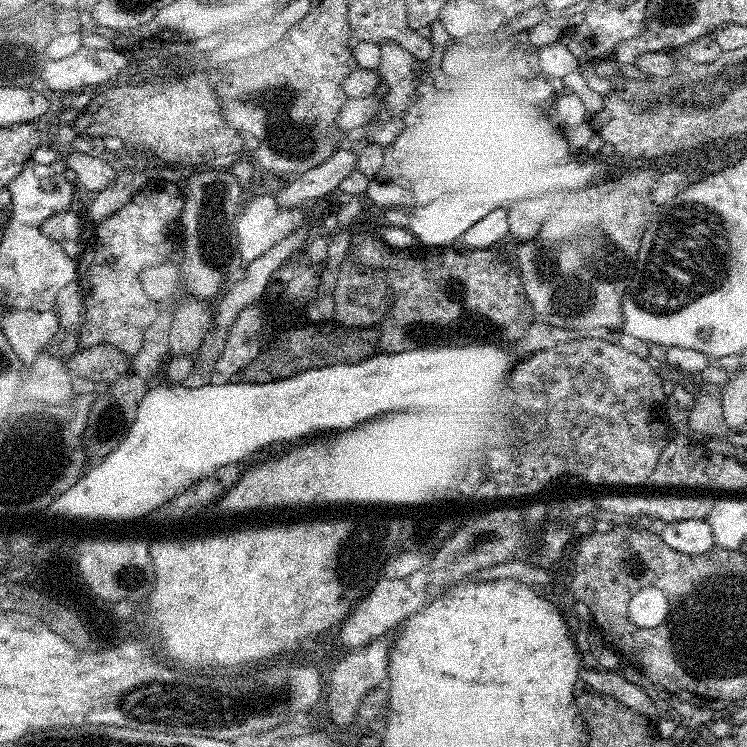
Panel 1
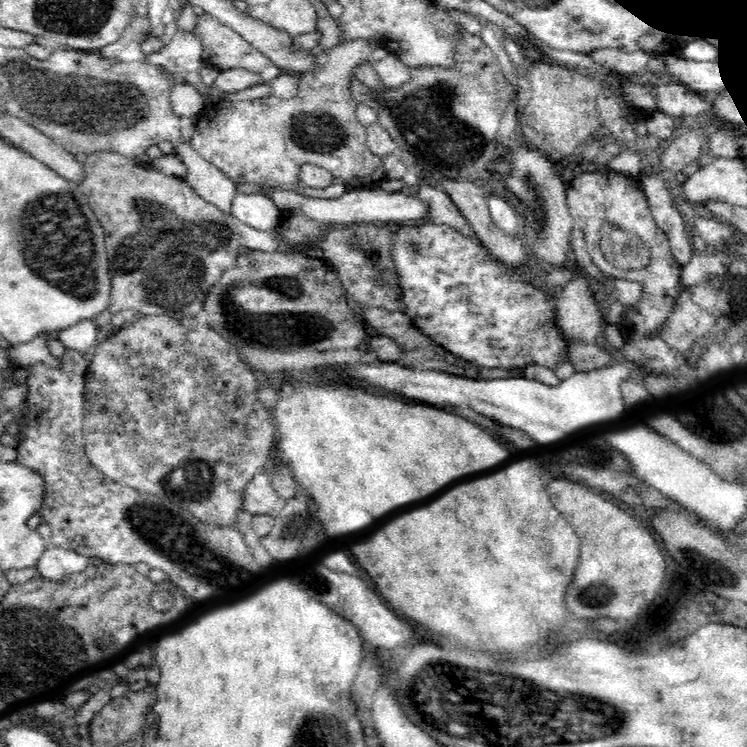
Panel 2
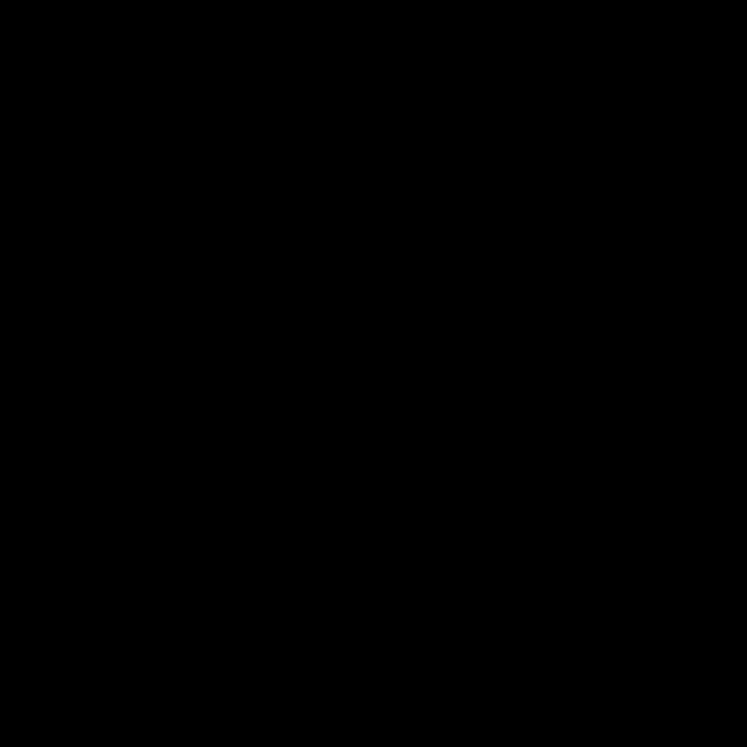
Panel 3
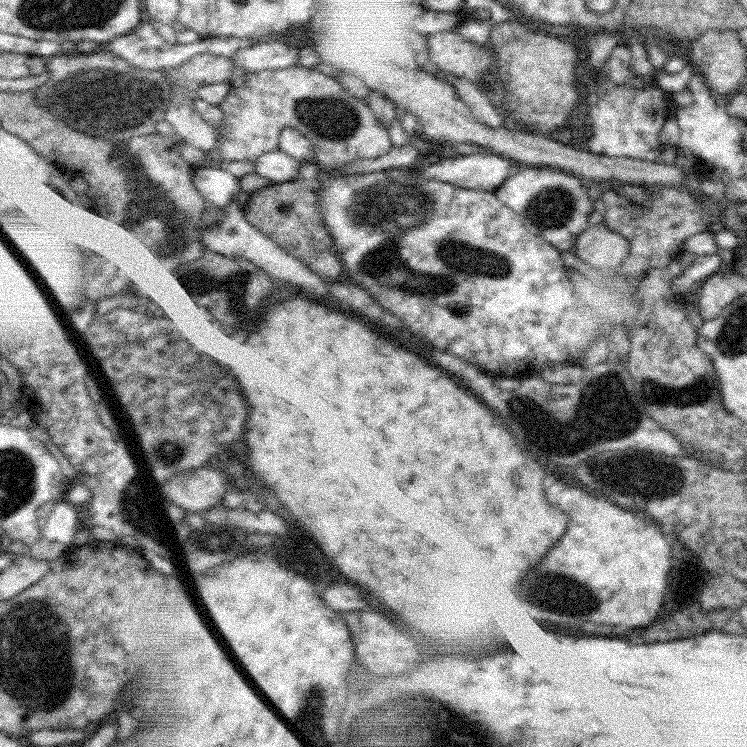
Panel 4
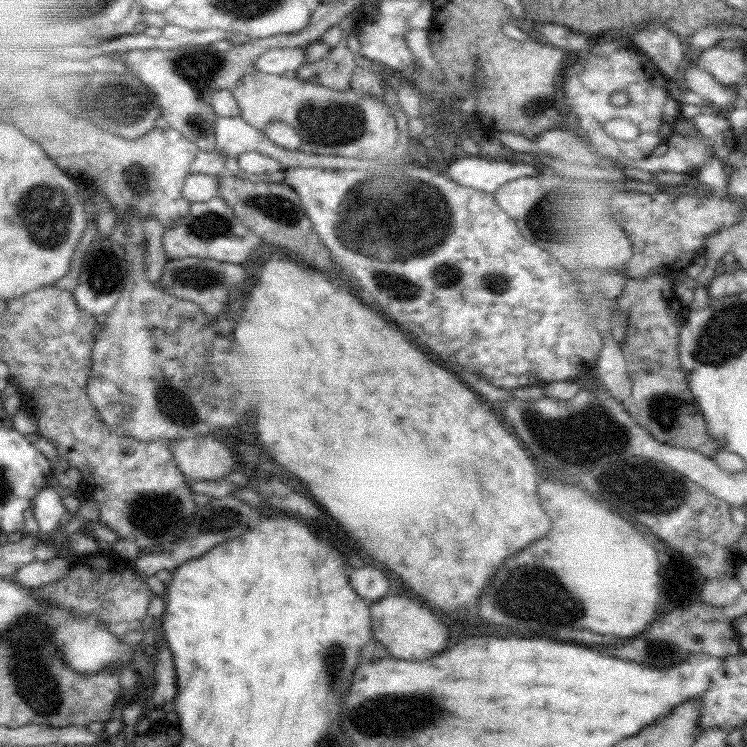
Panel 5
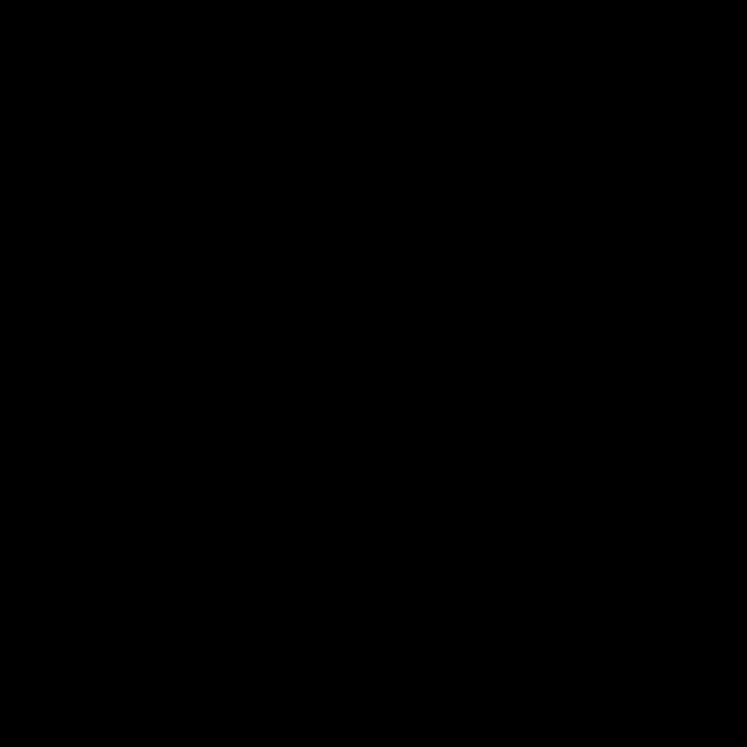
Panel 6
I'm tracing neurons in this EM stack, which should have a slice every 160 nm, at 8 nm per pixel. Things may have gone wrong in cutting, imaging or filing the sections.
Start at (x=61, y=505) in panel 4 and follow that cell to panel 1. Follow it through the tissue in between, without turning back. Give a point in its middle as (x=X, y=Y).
(x=693, y=537)

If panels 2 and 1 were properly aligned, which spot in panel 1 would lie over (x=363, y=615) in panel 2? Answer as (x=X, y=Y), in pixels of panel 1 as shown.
(x=372, y=614)

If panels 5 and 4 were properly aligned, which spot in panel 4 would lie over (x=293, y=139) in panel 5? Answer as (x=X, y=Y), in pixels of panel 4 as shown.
(x=296, y=133)

